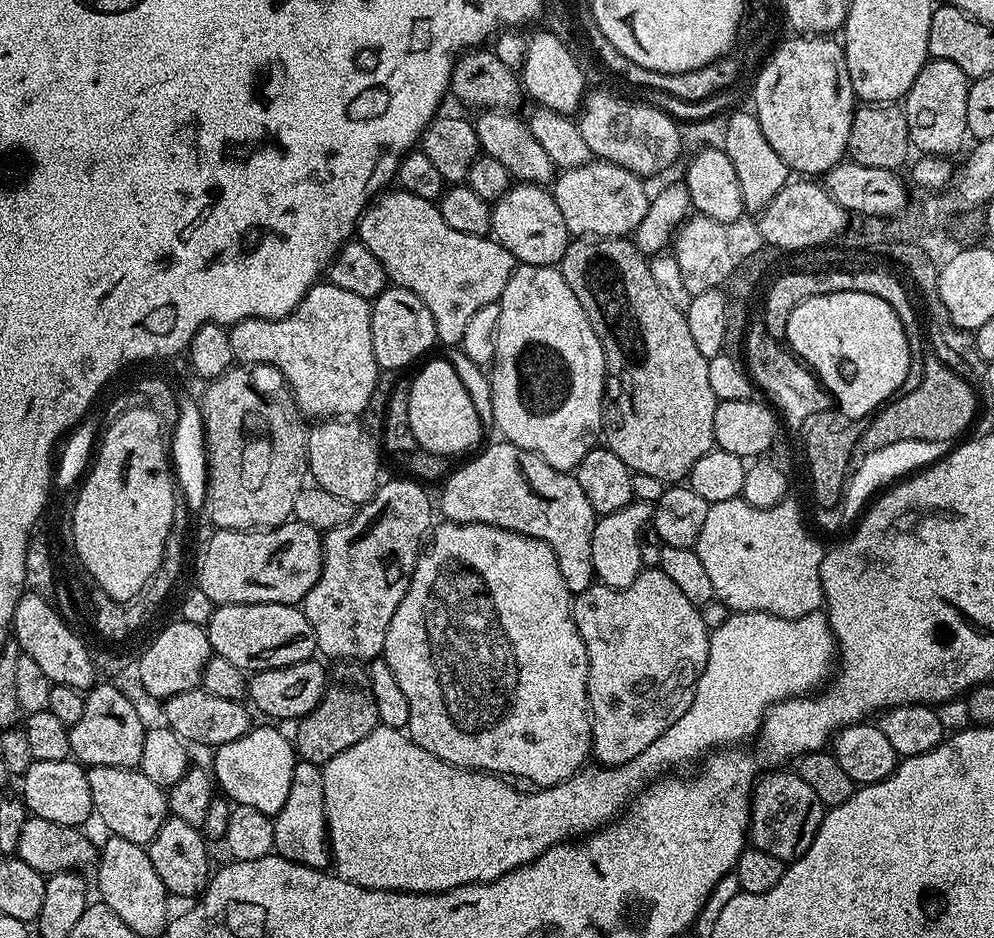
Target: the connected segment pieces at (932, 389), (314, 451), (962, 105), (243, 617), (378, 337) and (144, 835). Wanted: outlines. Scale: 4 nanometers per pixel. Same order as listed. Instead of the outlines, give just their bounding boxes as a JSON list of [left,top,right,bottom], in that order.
[[856,350,978,454],[308,418,382,505],[902,59,970,157],[206,604,316,674],[370,286,437,369],[87,766,170,846]]

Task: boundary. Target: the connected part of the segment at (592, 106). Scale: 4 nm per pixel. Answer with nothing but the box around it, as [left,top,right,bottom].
[578,91,681,178]

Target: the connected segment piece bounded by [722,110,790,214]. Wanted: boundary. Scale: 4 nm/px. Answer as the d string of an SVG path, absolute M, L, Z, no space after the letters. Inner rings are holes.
M755 111L736 112L728 120L724 128L724 141L722 147L730 158L734 170L738 174L738 186L742 189L742 202L744 211L748 214L759 214L766 206L790 182L790 169L770 142L766 142L766 134L762 134L762 126L758 126L758 118Z

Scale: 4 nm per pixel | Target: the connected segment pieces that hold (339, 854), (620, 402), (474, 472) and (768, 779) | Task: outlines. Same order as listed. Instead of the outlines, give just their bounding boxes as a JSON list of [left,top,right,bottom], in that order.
[[322,611,838,892],[558,236,718,486],[438,442,598,592],[748,770,826,862]]

